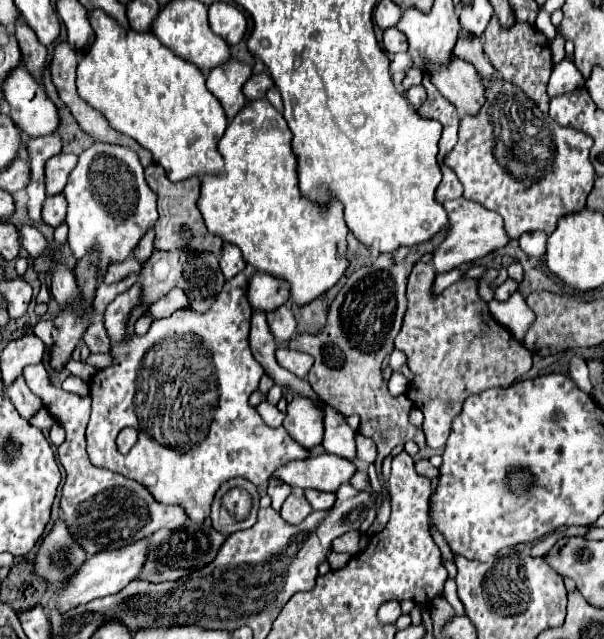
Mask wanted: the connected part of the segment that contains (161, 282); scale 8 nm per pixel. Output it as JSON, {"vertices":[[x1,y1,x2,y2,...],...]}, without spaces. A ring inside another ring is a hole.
{"vertices":[[154,250,152,256,148,258,148,262,144,262,140,274,132,274,132,276,120,280,120,282,116,282,116,284,110,284,110,286,106,286,102,282,96,288,96,294,94,294,94,300,92,300,94,314,104,314,106,306,118,294,130,290,134,284,140,284,142,286,142,294,140,294,140,300,138,300,140,306,154,304,164,294,168,294,170,288,178,286,178,288,182,288,188,294,190,310,194,310,194,312,206,312,212,306,212,302,216,300,216,296,220,294,220,290,224,286,224,276,222,276,220,266,218,266,218,256,214,256,210,252,196,254,196,252,184,252,184,250,176,250,176,252,158,252,158,250]]}

